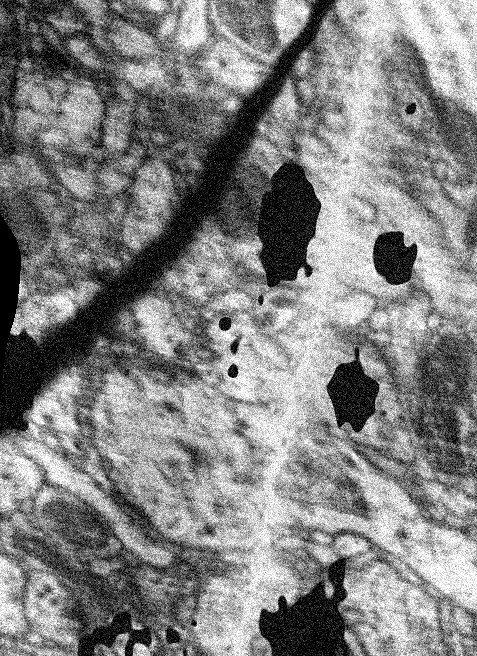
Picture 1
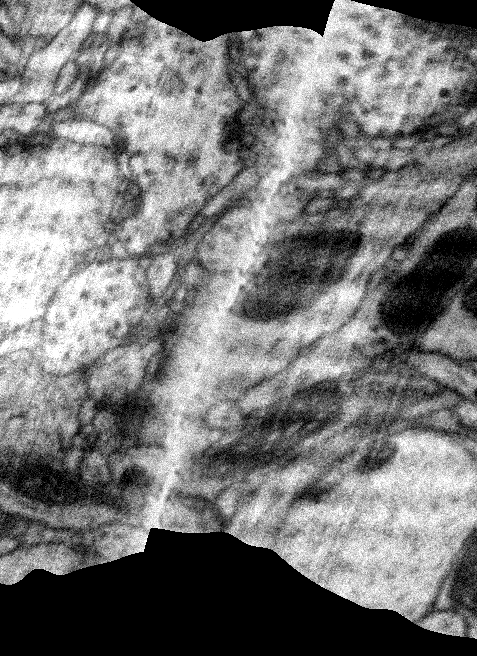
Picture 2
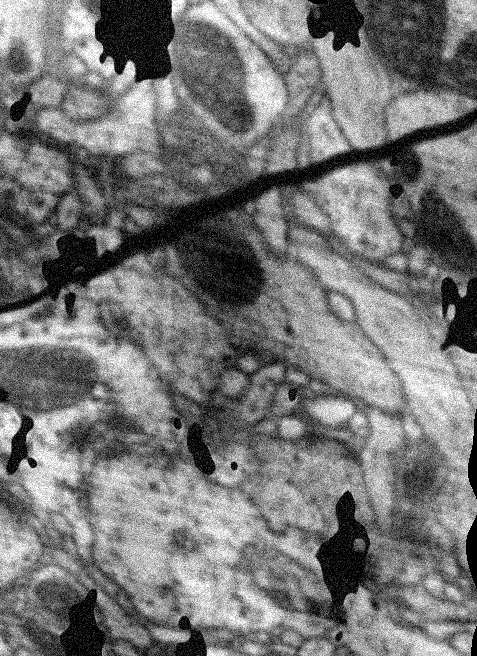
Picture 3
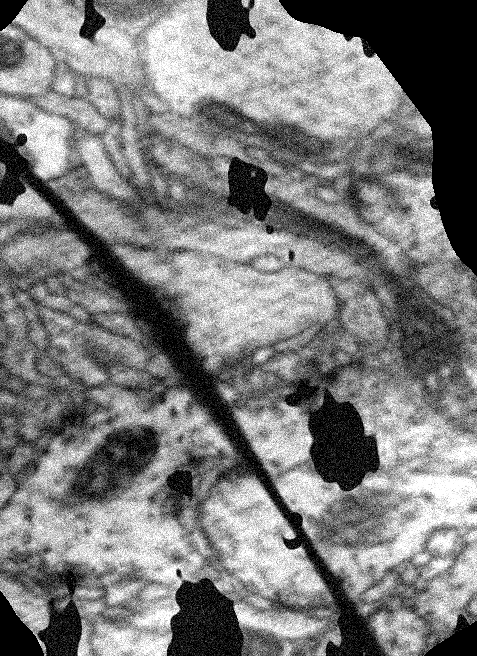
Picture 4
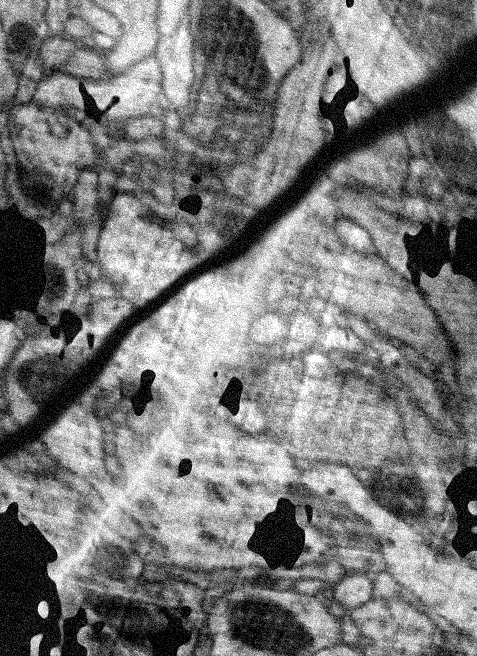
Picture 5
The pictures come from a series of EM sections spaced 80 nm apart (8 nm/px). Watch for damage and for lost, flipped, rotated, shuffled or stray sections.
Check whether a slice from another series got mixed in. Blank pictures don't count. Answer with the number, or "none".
none

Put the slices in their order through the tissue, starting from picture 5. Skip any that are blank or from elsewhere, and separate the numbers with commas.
5, 3, 1, 4, 2

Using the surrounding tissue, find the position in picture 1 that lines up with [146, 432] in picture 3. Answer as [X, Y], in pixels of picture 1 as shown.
[149, 350]

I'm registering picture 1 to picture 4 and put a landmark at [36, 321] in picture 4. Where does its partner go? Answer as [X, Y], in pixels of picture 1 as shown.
[145, 179]

